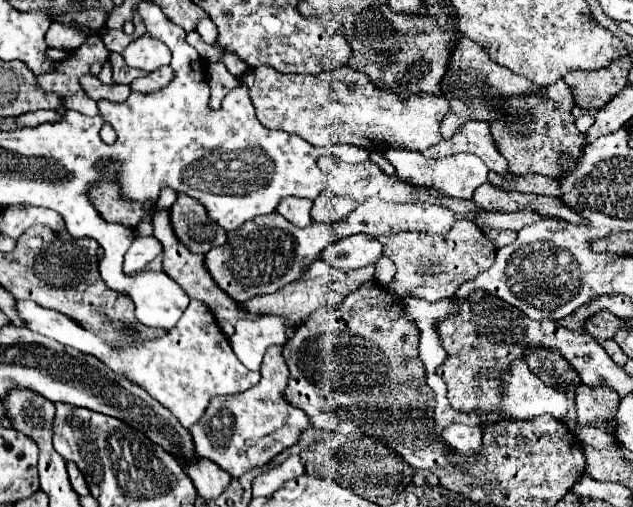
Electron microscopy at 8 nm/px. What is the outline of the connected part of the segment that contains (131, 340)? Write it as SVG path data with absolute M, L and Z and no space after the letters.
M18 300L16 302L18 314L28 322L28 328L46 336L54 338L56 342L76 348L82 354L90 354L104 362L110 370L116 374L122 374L130 382L138 384L142 390L146 390L156 402L160 402L164 408L168 408L182 426L190 428L198 418L202 418L208 402L226 392L244 392L250 386L254 386L260 380L258 372L248 370L234 354L228 336L222 334L214 312L210 312L210 306L198 300L190 300L188 310L180 318L180 322L168 330L164 336L142 340L140 332L134 326L126 326L122 330L124 346L110 346L106 340L102 340L100 334L94 334L92 330L86 330L84 326L78 326L72 318L66 318L66 314L58 314L56 310L42 308L36 302L30 300Z

